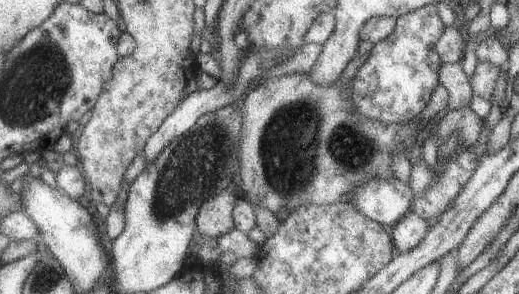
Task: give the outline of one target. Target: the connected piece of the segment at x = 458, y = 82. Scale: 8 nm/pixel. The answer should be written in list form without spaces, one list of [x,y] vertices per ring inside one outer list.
[[[461,62],[442,63],[439,69],[439,80],[449,93],[448,110],[469,107],[470,100],[475,93]]]

